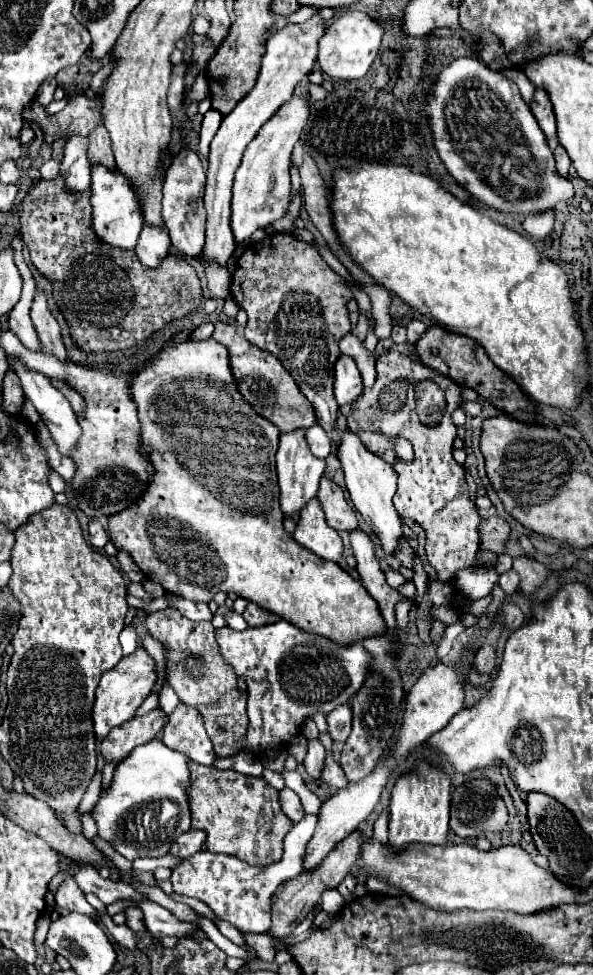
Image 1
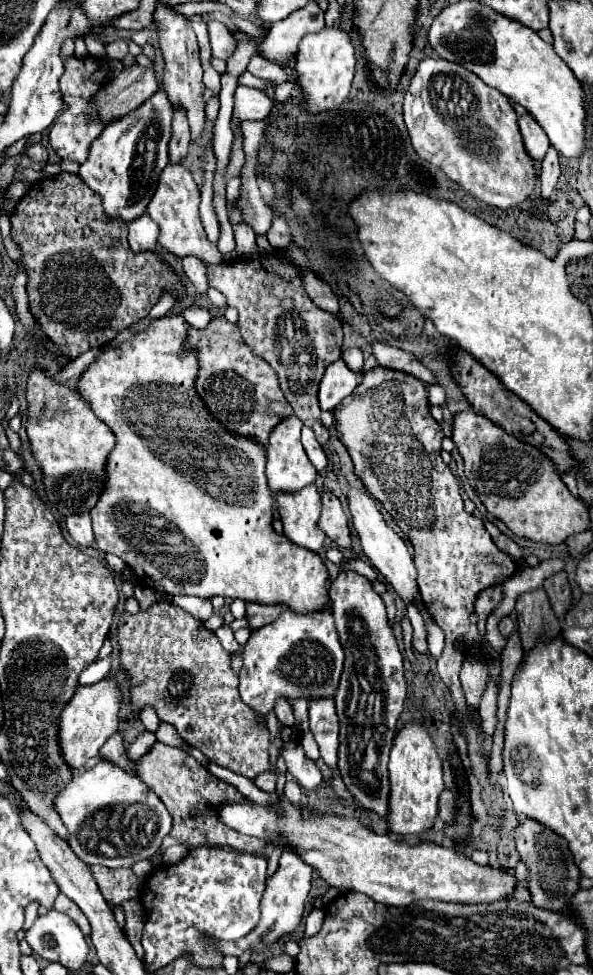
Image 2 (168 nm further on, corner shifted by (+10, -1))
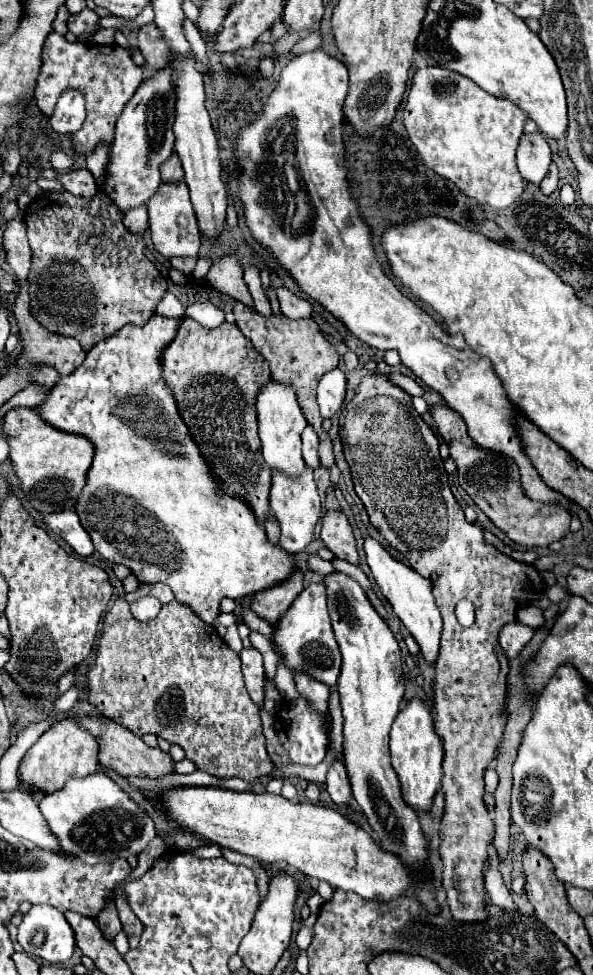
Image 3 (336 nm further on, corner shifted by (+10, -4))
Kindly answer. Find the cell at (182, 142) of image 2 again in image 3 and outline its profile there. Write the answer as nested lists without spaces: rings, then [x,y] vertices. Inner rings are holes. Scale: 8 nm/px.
[[[172,154],[162,166],[160,166],[160,176],[162,176],[162,182],[180,182],[184,172],[180,168],[180,158],[176,154]]]

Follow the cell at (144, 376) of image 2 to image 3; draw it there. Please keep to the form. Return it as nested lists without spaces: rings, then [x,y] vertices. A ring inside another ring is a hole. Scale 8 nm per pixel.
[[[154,314],[144,326],[128,324],[124,328],[120,328],[114,336],[98,342],[88,352],[82,366],[78,366],[72,374],[60,378],[60,382],[50,390],[48,398],[42,404],[38,404],[34,410],[46,424],[50,424],[62,432],[68,432],[68,434],[80,434],[80,436],[92,440],[92,444],[94,444],[94,462],[88,470],[86,486],[82,488],[82,494],[76,500],[76,514],[80,518],[80,524],[84,526],[84,530],[92,538],[94,548],[100,552],[100,556],[108,562],[128,566],[140,582],[164,582],[164,584],[168,584],[172,588],[176,600],[180,600],[182,604],[188,604],[196,612],[196,616],[200,616],[206,624],[212,624],[220,616],[218,604],[222,598],[240,600],[248,594],[256,594],[264,588],[270,588],[270,584],[276,584],[282,578],[286,578],[288,574],[292,574],[296,566],[294,566],[292,554],[286,554],[280,550],[280,546],[274,546],[268,542],[264,528],[256,524],[256,518],[252,516],[252,512],[248,512],[248,506],[244,502],[238,502],[232,498],[220,498],[216,494],[216,480],[212,480],[212,472],[208,472],[208,464],[204,462],[204,458],[200,456],[200,450],[196,448],[196,444],[188,436],[188,428],[180,420],[176,400],[172,400],[172,392],[168,392],[168,388],[164,386],[164,380],[160,378],[160,352],[166,348],[166,344],[172,342],[172,336],[176,334],[178,324],[180,324],[178,318],[164,318],[160,314]]]

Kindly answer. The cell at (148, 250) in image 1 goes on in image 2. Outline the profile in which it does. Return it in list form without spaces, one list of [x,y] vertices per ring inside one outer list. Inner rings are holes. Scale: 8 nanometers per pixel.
[[[144,213],[142,217],[134,219],[128,225],[128,243],[132,253],[142,253],[142,251],[152,251],[156,249],[158,243],[158,235],[160,229],[158,225],[148,217],[148,213]]]

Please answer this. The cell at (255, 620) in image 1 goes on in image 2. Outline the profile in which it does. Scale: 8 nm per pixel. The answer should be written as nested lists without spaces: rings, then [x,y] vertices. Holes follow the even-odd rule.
[[[248,603],[246,605],[246,621],[250,629],[258,629],[262,625],[268,625],[278,619],[280,613],[284,613],[284,605],[260,605],[260,603]]]

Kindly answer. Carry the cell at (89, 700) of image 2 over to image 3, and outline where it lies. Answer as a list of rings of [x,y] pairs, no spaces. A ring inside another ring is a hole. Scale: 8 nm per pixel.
[[[64,718],[58,724],[54,724],[46,734],[40,736],[40,740],[26,752],[18,766],[18,778],[20,784],[36,794],[52,794],[64,788],[64,784],[70,778],[84,778],[98,770],[98,744],[92,734],[78,728],[74,718]]]

